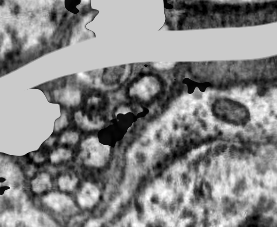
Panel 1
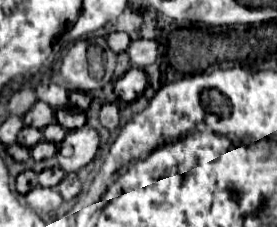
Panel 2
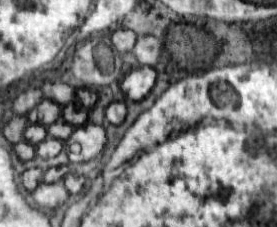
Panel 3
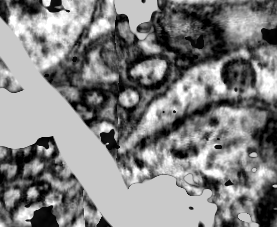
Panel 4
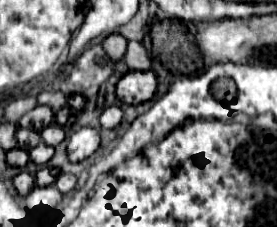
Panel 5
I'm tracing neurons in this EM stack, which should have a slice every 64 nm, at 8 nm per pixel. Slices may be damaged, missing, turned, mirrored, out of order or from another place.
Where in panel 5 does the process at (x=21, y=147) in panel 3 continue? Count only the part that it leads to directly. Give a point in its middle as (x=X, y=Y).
(x=17, y=158)

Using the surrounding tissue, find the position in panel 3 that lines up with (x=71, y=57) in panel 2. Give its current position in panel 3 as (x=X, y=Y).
(x=81, y=52)

